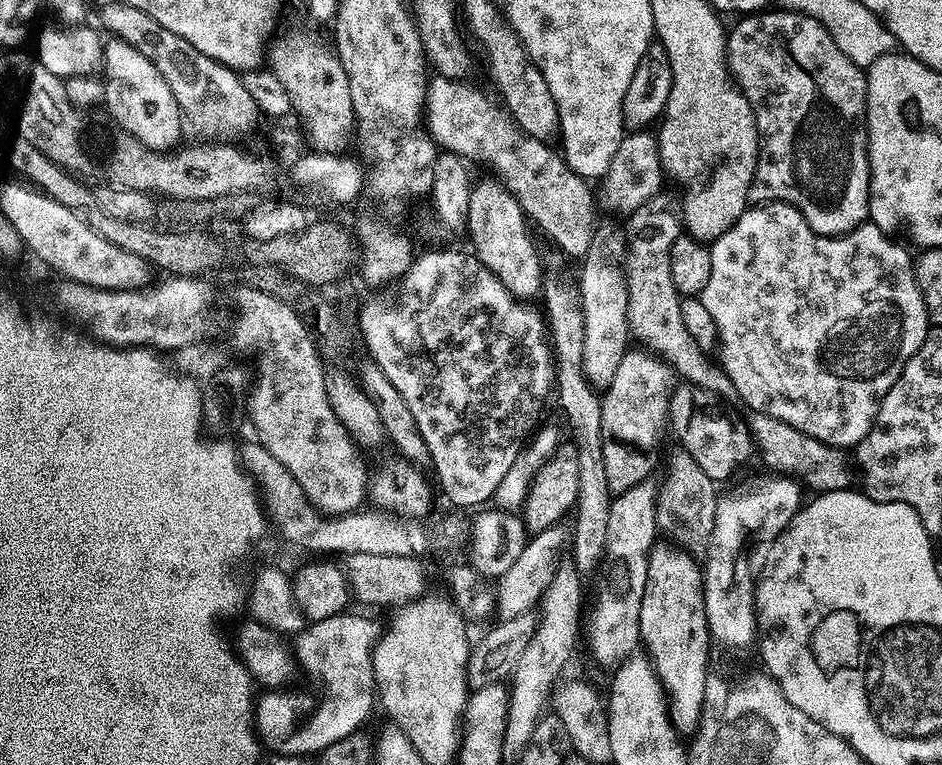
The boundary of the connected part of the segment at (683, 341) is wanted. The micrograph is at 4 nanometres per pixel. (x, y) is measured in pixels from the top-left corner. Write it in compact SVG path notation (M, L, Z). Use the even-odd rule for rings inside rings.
M645 206L631 213L626 234L626 275L628 278L628 331L631 339L637 345L643 346L647 351L655 352L661 360L672 367L673 372L681 381L689 385L702 388L705 392L721 398L733 395L732 383L724 371L718 371L717 365L711 364L706 354L701 351L694 338L690 338L690 330L686 330L686 322L682 322L680 309L681 295L674 286L674 277L670 274L670 246L682 235L682 220L679 215L672 212L663 212L657 206Z

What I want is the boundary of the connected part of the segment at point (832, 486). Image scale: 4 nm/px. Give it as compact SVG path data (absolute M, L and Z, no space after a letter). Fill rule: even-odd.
M761 412L751 413L747 419L747 426L752 434L757 451L763 455L763 462L770 470L793 474L802 479L803 485L815 493L837 492L849 489L853 478L856 478L853 461L845 449L836 448L822 443L820 439L811 438L796 427L782 422L780 419L770 418Z

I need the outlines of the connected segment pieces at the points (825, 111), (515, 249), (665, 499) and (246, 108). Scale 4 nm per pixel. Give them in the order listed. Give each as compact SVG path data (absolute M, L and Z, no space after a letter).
M765 10L753 15L747 15L733 29L727 33L728 67L733 80L740 87L740 91L752 104L755 114L756 128L760 134L759 158L756 160L754 178L748 191L748 201L751 205L759 206L765 203L785 203L794 206L806 218L807 224L816 233L823 236L840 236L860 227L868 220L868 183L870 170L868 169L868 78L865 69L859 68L838 46L834 46L834 38L818 21L801 12L787 10Z
M477 179L472 185L466 233L476 250L475 259L490 269L512 296L528 302L533 299L531 296L539 297L544 286L542 256L540 252L536 253L536 244L528 233L530 221L522 206L518 206L514 194L510 194L505 184L501 184L499 179L491 179Z
M684 456L672 464L672 473L668 476L664 488L659 489L656 503L656 518L661 529L664 528L680 544L707 545L714 530L718 491L712 485L713 477L705 469L696 465L695 459Z
M168 56L157 57L155 63L168 82L189 131L191 128L198 135L195 137L228 140L232 135L244 134L255 126L260 111L237 71L209 61L208 68L200 76L193 76Z

